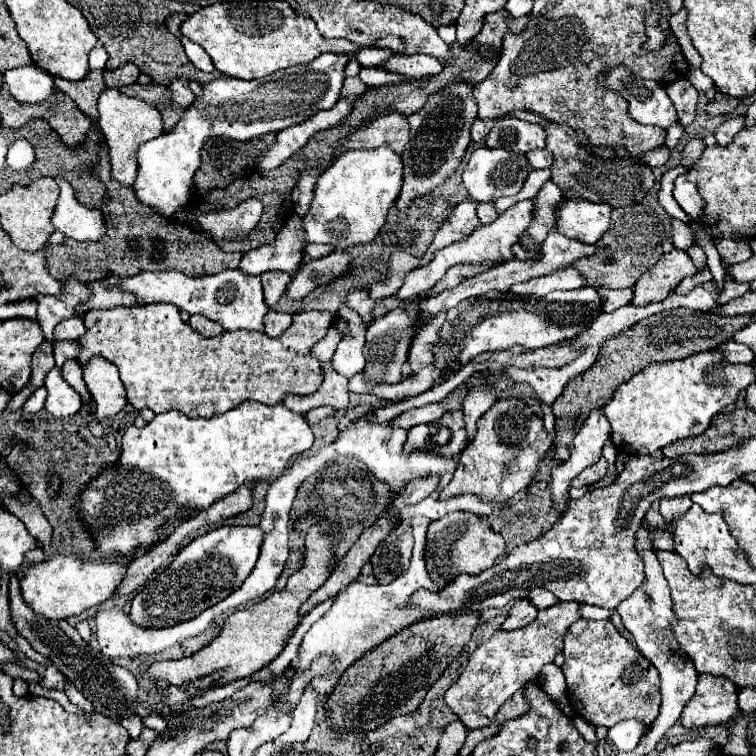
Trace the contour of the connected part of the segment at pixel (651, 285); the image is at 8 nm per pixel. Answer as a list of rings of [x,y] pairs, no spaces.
[[[668,252],[634,284],[632,304],[646,306],[650,302],[660,302],[680,284],[680,280],[694,276],[696,272],[698,270],[686,252]]]

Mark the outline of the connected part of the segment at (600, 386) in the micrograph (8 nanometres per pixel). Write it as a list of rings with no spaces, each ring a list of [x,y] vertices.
[[[674,308],[674,310],[654,314],[646,320],[640,320],[638,324],[634,324],[634,328],[626,328],[626,332],[618,332],[618,336],[608,338],[602,344],[596,364],[592,364],[586,372],[582,372],[582,376],[574,376],[574,380],[566,384],[566,390],[562,392],[562,396],[558,396],[558,400],[554,400],[552,404],[552,412],[556,416],[556,424],[554,424],[556,432],[554,432],[554,448],[552,448],[550,460],[564,462],[568,458],[570,444],[578,434],[578,430],[582,428],[588,414],[594,408],[602,408],[610,400],[612,392],[616,392],[620,384],[630,380],[630,376],[642,372],[652,362],[678,360],[702,350],[718,348],[720,344],[728,342],[734,336],[734,332],[742,330],[750,320],[752,316],[728,318],[728,316],[718,316],[710,312],[692,312],[688,308]]]

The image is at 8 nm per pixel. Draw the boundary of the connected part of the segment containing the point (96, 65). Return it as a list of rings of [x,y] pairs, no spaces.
[[[96,46],[96,48],[90,52],[90,68],[92,68],[92,70],[104,70],[106,60],[108,60],[108,54],[106,54],[104,48]]]

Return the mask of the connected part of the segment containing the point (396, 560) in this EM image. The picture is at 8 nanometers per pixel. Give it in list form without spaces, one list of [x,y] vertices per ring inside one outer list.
[[[400,522],[398,528],[390,532],[390,536],[380,544],[376,554],[370,558],[372,576],[378,580],[378,584],[390,584],[394,578],[406,572],[410,564],[412,546],[412,528]]]

